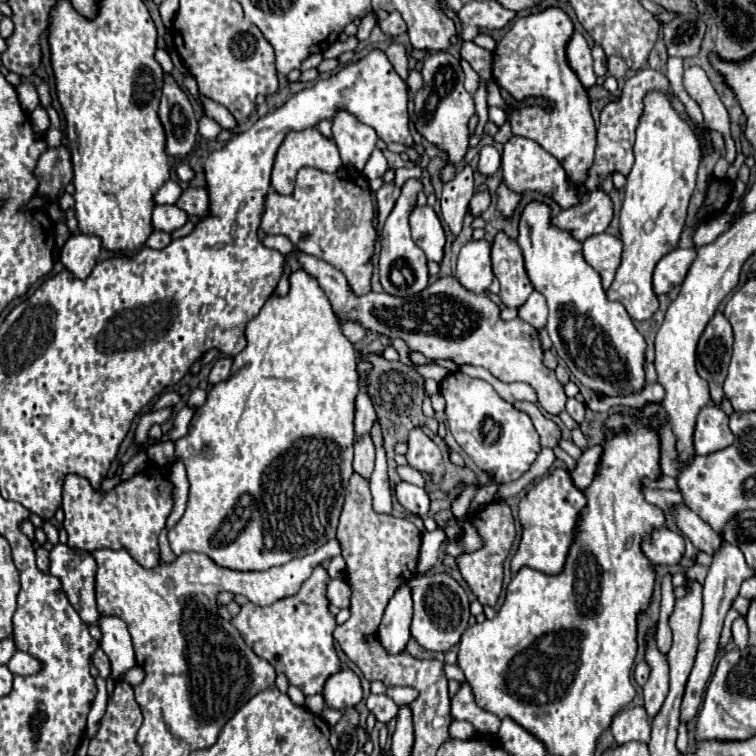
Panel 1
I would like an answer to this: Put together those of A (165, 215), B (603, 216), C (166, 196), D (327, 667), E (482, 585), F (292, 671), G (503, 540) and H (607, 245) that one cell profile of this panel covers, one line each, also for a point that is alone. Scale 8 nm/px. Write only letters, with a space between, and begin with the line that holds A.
A
B
C
D F
E G
H

